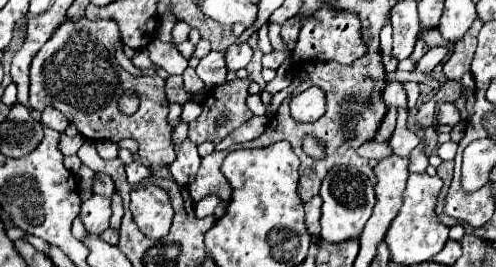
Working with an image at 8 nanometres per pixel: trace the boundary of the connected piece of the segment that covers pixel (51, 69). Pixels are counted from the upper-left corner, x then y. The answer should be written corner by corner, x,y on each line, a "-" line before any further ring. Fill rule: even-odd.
74,20
74,22
64,22
54,36
38,50
30,64
30,106
34,110
44,110
46,106
52,106
60,110
70,124
78,128
82,136
86,136
92,142
98,140
112,140
120,142
122,138
134,138
140,144
140,160
142,162
154,162
154,164
164,164
168,166
174,160
174,146
170,142
170,126
168,126
168,100
164,94
164,80
160,76
142,76
134,78
120,66
112,62
114,58
114,46
120,42
120,34
116,32
116,26
112,20
-
80,32
92,32
92,40
86,34
-
126,90
136,90
140,96
140,108
132,116
124,116
118,110
118,100

